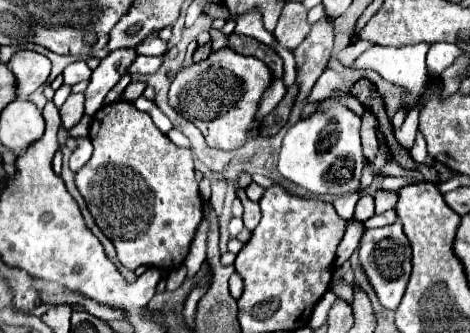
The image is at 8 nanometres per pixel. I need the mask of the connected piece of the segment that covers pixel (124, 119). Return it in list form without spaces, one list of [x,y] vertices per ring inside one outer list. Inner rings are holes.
[[[117,100],[113,104],[105,104],[91,122],[89,138],[93,142],[91,160],[75,174],[75,186],[85,198],[85,204],[101,228],[101,232],[111,238],[117,248],[119,262],[135,270],[139,266],[153,266],[159,270],[175,270],[183,264],[193,234],[203,218],[201,196],[197,188],[193,158],[189,148],[175,146],[151,120],[147,112],[139,112],[131,102]]]

